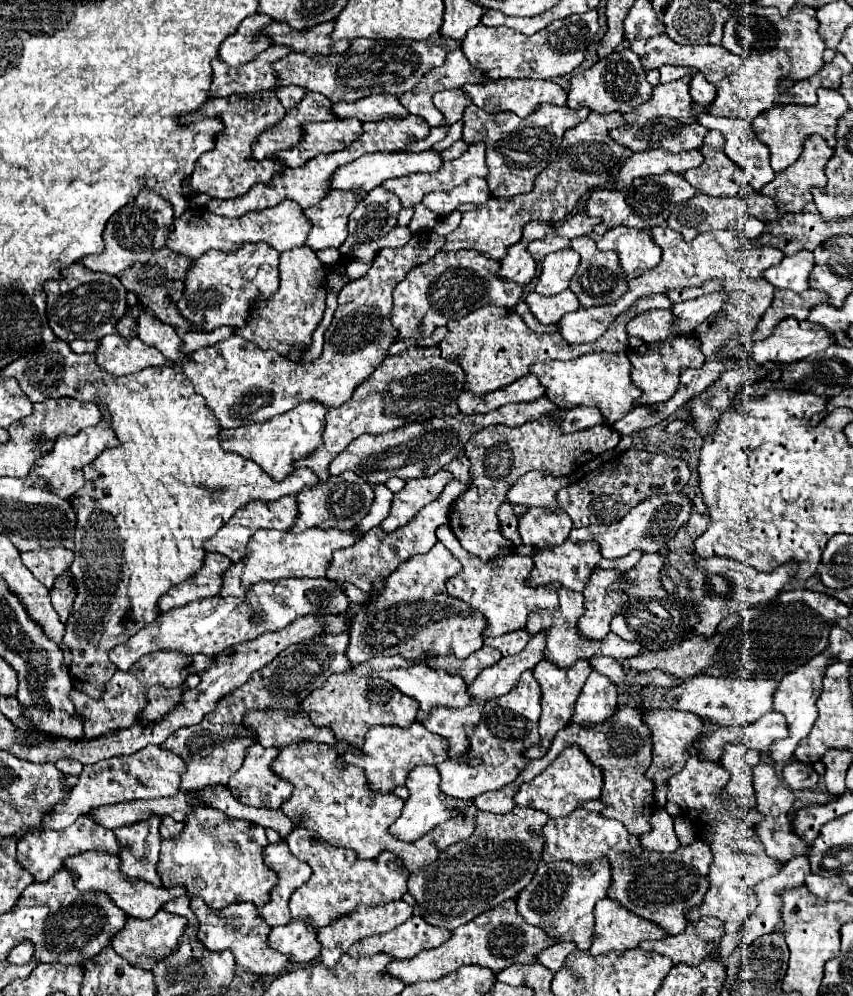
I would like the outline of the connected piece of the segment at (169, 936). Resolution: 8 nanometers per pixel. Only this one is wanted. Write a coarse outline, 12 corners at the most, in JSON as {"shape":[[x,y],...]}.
{"shape":[[128,919],[112,939],[130,965],[152,967],[178,947],[186,919]]}

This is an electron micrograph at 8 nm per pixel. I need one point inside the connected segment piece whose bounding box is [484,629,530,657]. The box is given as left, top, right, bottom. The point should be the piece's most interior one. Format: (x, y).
(511, 643)

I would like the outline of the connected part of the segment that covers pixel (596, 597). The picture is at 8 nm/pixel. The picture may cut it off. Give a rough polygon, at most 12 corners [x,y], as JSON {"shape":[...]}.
{"shape":[[594,569],[578,633],[604,639],[626,595],[610,591],[622,573]]}

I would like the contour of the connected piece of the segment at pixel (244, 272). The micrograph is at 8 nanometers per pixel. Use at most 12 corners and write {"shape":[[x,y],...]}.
{"shape":[[266,243],[196,259],[178,301],[192,331],[242,327],[278,289]]}

